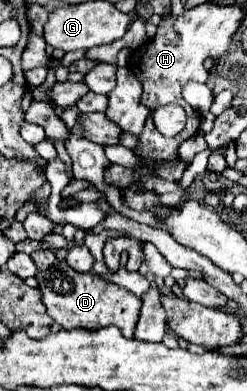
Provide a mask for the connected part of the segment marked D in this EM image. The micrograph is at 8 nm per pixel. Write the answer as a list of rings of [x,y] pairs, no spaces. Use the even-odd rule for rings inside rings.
[[[41,250],[41,252],[33,252],[31,254],[35,266],[37,266],[37,282],[39,282],[39,290],[41,290],[41,300],[43,304],[47,306],[47,314],[65,330],[73,330],[73,328],[87,328],[87,330],[97,330],[101,326],[117,326],[121,330],[121,334],[125,338],[133,338],[133,332],[135,332],[135,324],[137,324],[137,318],[139,318],[139,310],[141,310],[141,300],[93,274],[93,272],[87,272],[87,274],[81,274],[81,272],[75,272],[73,268],[67,266],[65,260],[57,260],[55,252],[49,252],[49,250]]]

